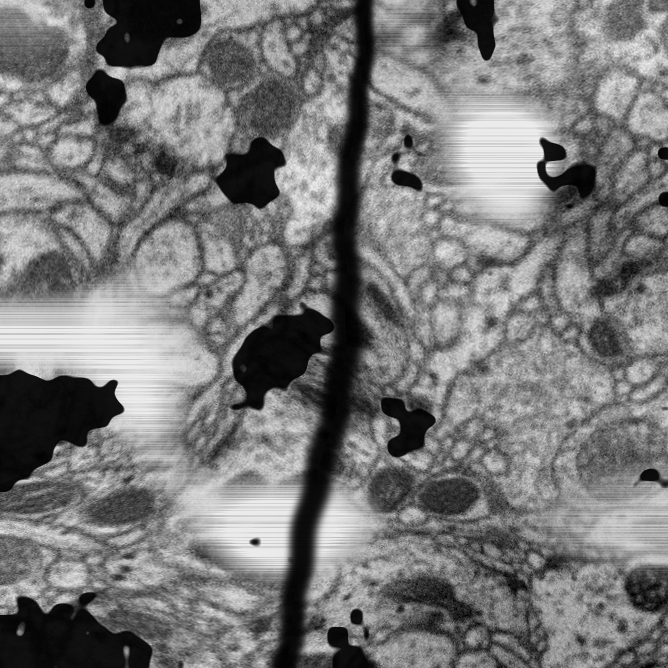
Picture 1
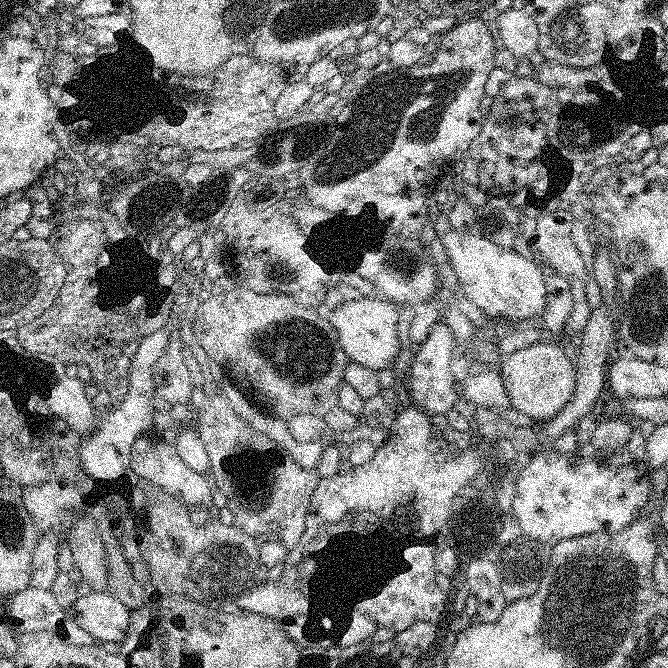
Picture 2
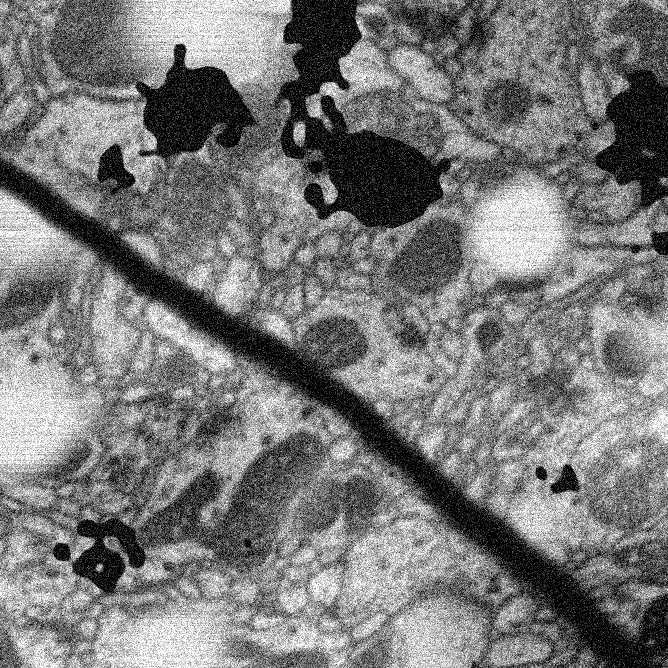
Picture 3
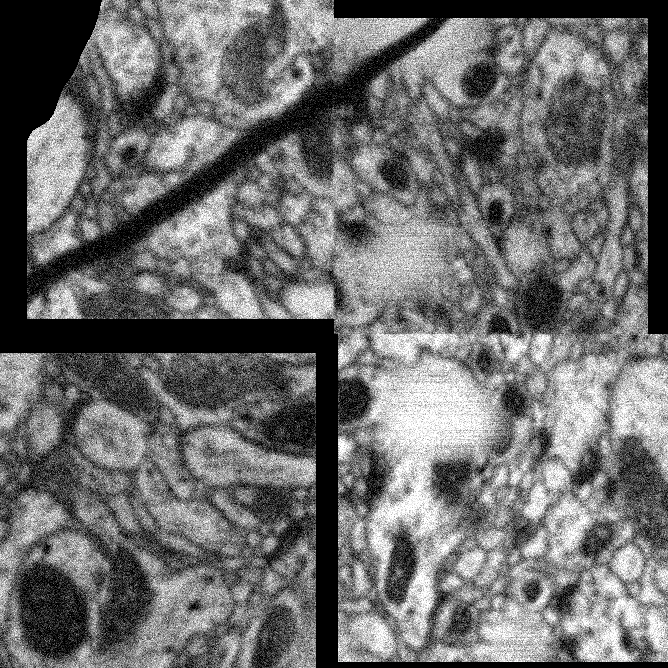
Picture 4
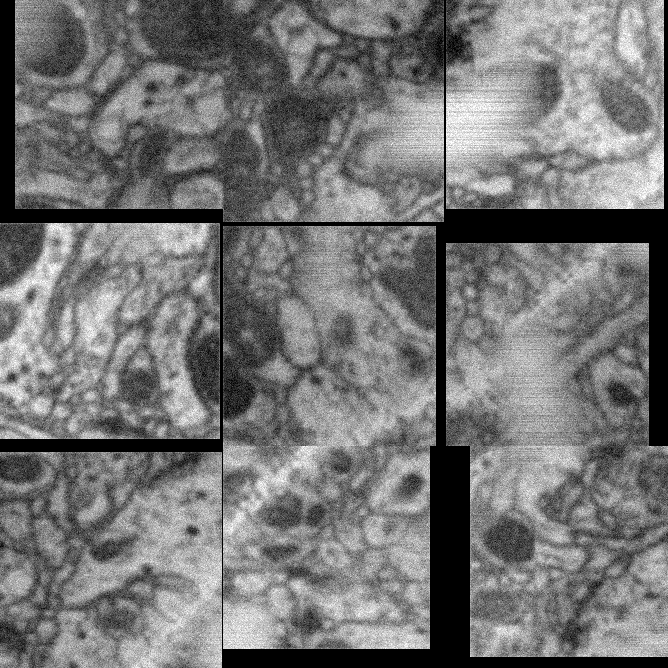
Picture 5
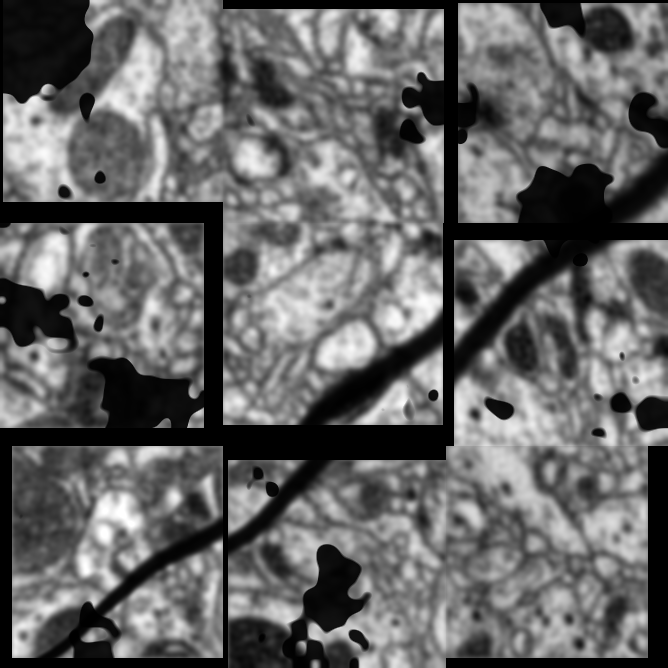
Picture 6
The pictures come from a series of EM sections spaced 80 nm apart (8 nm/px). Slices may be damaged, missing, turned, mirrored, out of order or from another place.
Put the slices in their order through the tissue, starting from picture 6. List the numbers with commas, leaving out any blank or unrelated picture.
6, 5, 4, 3, 2, 1

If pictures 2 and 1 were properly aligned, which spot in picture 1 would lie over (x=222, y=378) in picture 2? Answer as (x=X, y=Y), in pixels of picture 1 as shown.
(x=395, y=313)

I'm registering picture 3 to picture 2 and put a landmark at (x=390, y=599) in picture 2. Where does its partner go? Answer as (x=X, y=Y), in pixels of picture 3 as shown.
(x=373, y=74)

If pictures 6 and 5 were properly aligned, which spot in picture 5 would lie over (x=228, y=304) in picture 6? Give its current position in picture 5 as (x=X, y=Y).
(x=357, y=257)

